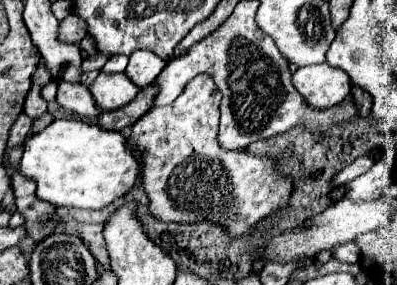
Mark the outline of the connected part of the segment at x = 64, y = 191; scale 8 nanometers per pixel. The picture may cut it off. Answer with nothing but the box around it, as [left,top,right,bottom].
[20,119,142,209]

